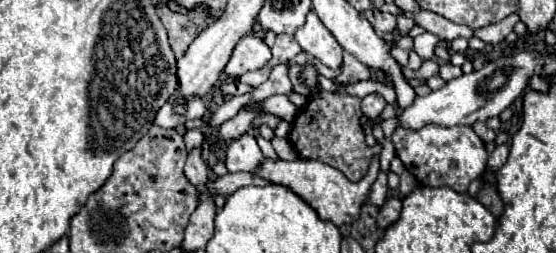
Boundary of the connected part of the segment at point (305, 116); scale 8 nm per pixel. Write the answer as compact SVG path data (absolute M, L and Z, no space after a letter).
M310 63L302 65L302 73L300 79L304 81L304 85L308 89L316 89L314 95L308 97L308 103L298 111L294 123L292 123L292 131L290 131L290 143L294 147L294 151L298 153L300 159L316 159L322 161L338 171L344 173L346 179L350 181L360 181L366 173L368 173L368 165L372 155L380 153L380 145L376 143L374 147L370 147L364 139L364 129L362 129L362 109L360 109L360 97L356 95L348 95L348 93L330 93L324 91L320 87L318 81L318 69Z

